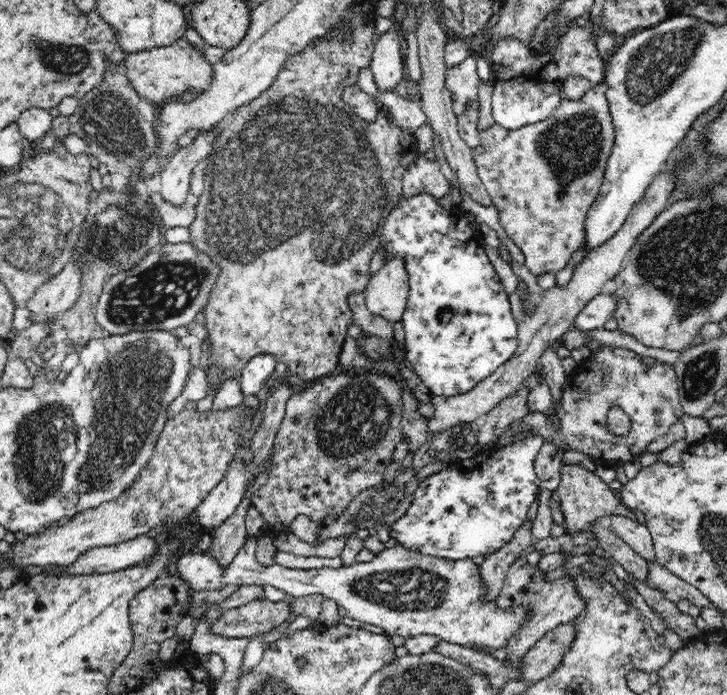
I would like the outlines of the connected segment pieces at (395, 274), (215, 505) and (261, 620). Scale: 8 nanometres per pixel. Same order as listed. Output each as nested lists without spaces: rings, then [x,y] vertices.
[[[400,257],[388,259],[370,278],[363,292],[368,311],[392,325],[402,320],[403,312],[410,305],[408,278]]]
[[[240,463],[225,474],[224,480],[195,510],[201,532],[212,533],[238,510],[244,500],[246,482],[244,467]]]
[[[287,597],[278,602],[254,598],[248,604],[228,609],[210,624],[211,634],[224,638],[256,638],[268,633],[290,616]]]

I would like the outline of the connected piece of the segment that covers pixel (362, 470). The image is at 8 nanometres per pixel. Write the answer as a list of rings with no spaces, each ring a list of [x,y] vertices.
[[[347,371],[338,376],[324,376],[312,383],[308,390],[294,393],[288,400],[286,416],[275,441],[274,465],[268,481],[251,498],[252,507],[259,511],[269,528],[264,535],[270,535],[276,524],[289,528],[300,514],[322,524],[329,516],[348,510],[360,492],[378,488],[384,480],[386,468],[393,462],[394,448],[403,440],[403,406],[398,380],[376,372]]]

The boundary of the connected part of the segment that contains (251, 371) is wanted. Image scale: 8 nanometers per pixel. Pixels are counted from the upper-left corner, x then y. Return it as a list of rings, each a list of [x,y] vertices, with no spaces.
[[[261,353],[250,359],[241,371],[240,382],[244,395],[253,397],[255,393],[263,393],[267,377],[272,375],[277,362],[272,353]]]

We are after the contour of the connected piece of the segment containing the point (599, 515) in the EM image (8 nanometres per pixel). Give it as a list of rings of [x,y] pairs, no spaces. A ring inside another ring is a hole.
[[[562,463],[562,475],[556,494],[560,499],[560,509],[564,518],[566,534],[575,535],[588,532],[596,523],[610,519],[612,515],[624,516],[625,506],[620,494],[614,492],[594,472],[588,472],[582,466]]]

